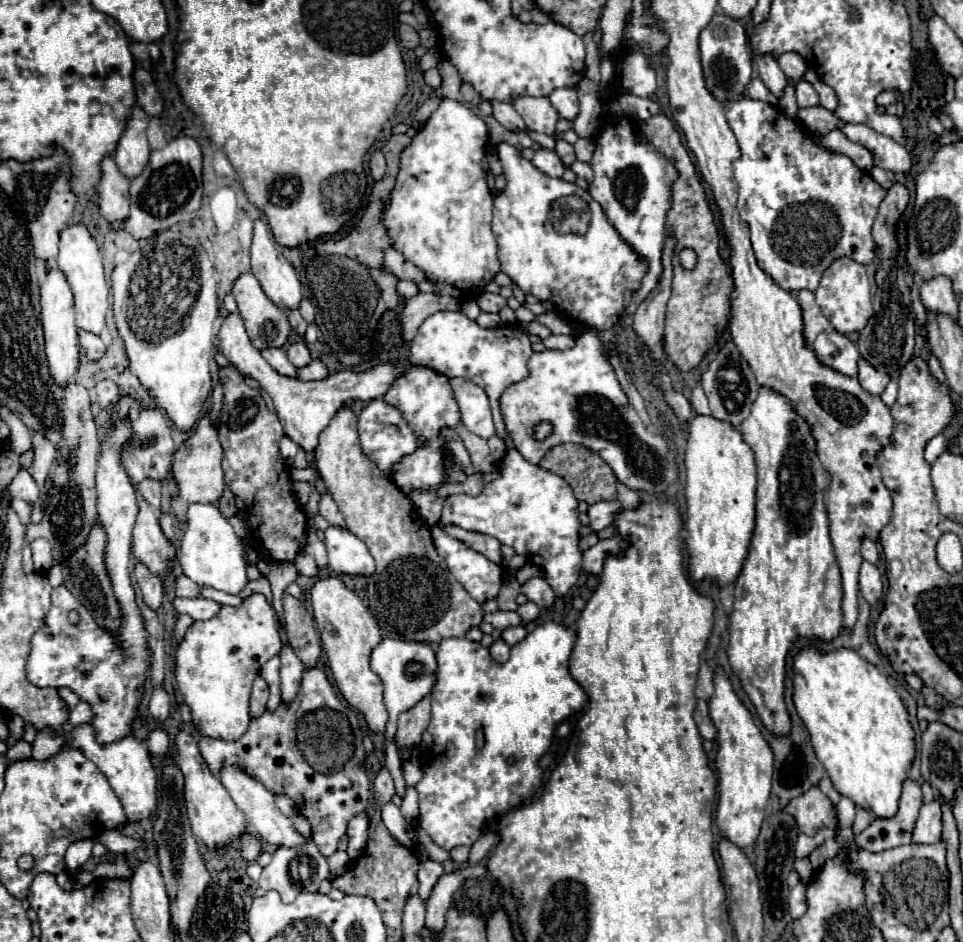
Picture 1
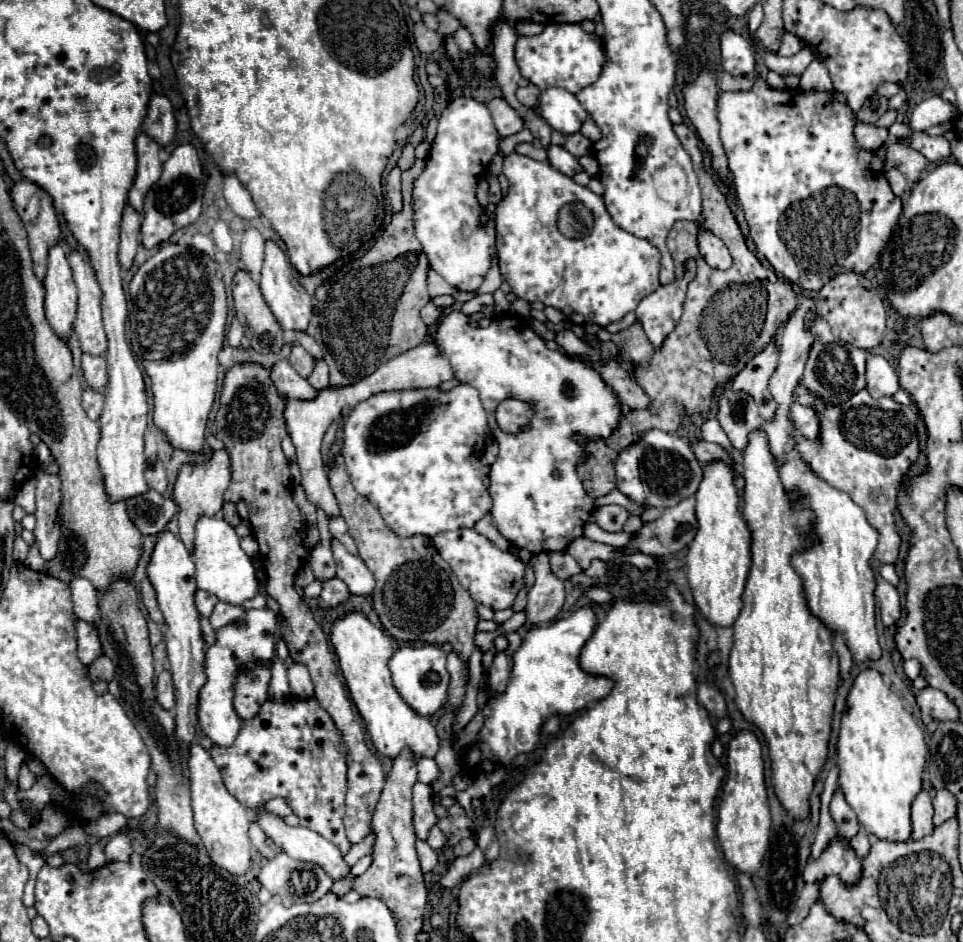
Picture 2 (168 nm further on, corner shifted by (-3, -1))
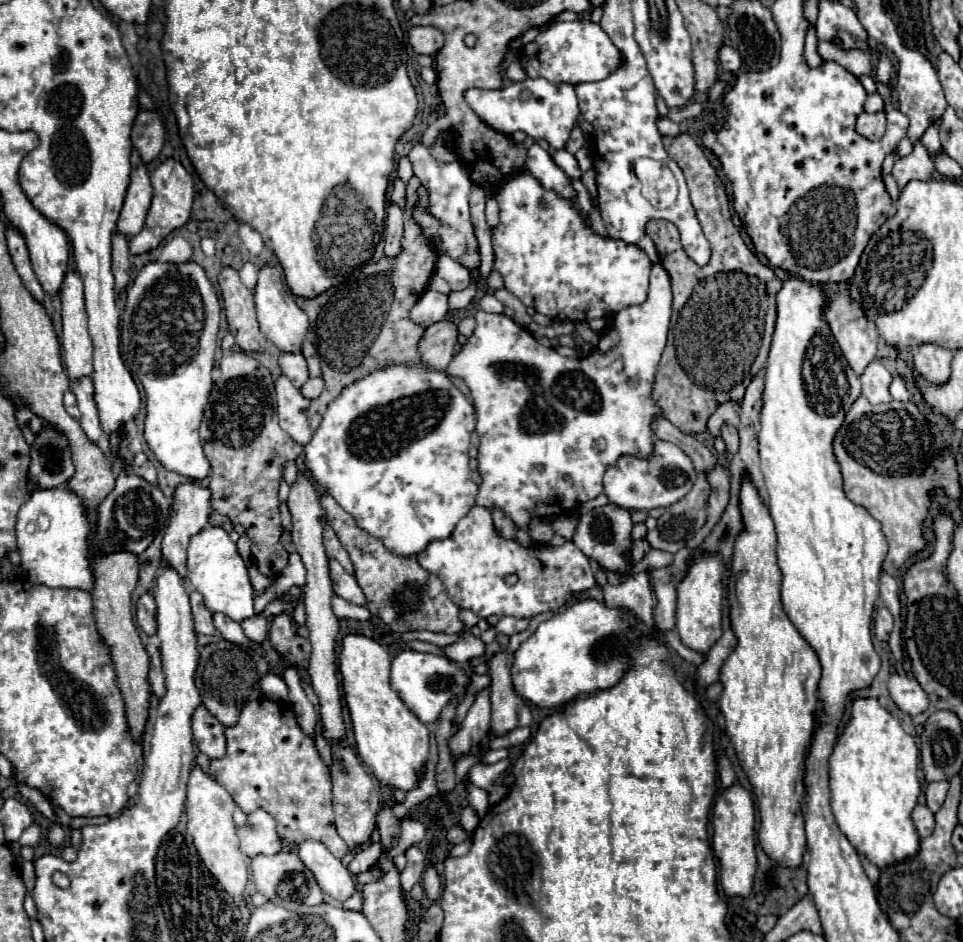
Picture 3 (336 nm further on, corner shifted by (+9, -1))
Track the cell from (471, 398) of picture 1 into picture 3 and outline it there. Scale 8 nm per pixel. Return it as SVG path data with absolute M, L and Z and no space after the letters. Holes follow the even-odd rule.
M404 363L404 365L392 365L380 371L374 371L370 375L366 375L364 379L358 379L356 383L348 385L330 405L328 411L324 413L324 419L318 427L318 431L314 433L312 441L304 447L306 453L306 467L312 473L312 477L326 487L326 491L338 501L338 505L342 509L346 509L356 523L368 531L370 535L378 537L390 551L398 553L398 555L412 555L412 553L420 553L432 539L444 539L448 537L456 523L476 505L476 495L478 495L478 485L472 481L472 469L468 465L468 445L470 445L470 437L474 433L474 425L476 425L476 417L474 417L474 407L472 403L466 399L466 395L462 395L446 377L444 371L432 371L428 367L420 367L414 363Z

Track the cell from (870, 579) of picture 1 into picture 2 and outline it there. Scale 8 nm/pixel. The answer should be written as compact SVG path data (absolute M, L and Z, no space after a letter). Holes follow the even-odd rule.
M878 577L878 587L876 587L876 599L880 601L880 615L882 615L882 623L886 627L892 627L900 621L902 615L902 607L900 607L900 595L898 591L886 583L882 577Z

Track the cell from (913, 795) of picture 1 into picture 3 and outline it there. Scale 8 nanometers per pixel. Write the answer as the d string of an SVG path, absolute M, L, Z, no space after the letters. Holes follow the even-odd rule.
M916 805L914 807L912 821L914 821L914 827L916 827L920 839L928 837L932 833L932 829L934 829L934 815L926 805Z

